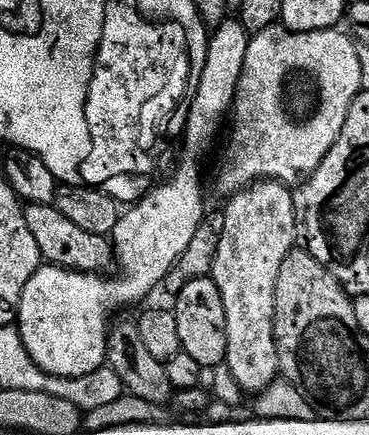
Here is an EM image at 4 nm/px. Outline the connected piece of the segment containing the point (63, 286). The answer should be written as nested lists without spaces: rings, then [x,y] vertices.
[[[237,20],[222,22],[209,35],[204,68],[197,71],[197,86],[188,102],[186,159],[179,164],[170,182],[155,185],[127,209],[130,210],[127,214],[125,211],[119,217],[112,235],[116,266],[122,269],[118,278],[78,274],[75,270],[43,264],[32,280],[28,280],[20,300],[16,329],[24,340],[24,348],[28,348],[28,356],[32,356],[44,372],[75,378],[88,376],[88,372],[107,365],[110,317],[125,306],[144,301],[154,286],[161,287],[170,269],[184,256],[184,248],[188,248],[192,236],[196,236],[196,228],[208,213],[202,199],[202,174],[198,171],[197,158],[204,157],[213,148],[222,125],[224,130],[231,117],[251,37],[244,24]]]

